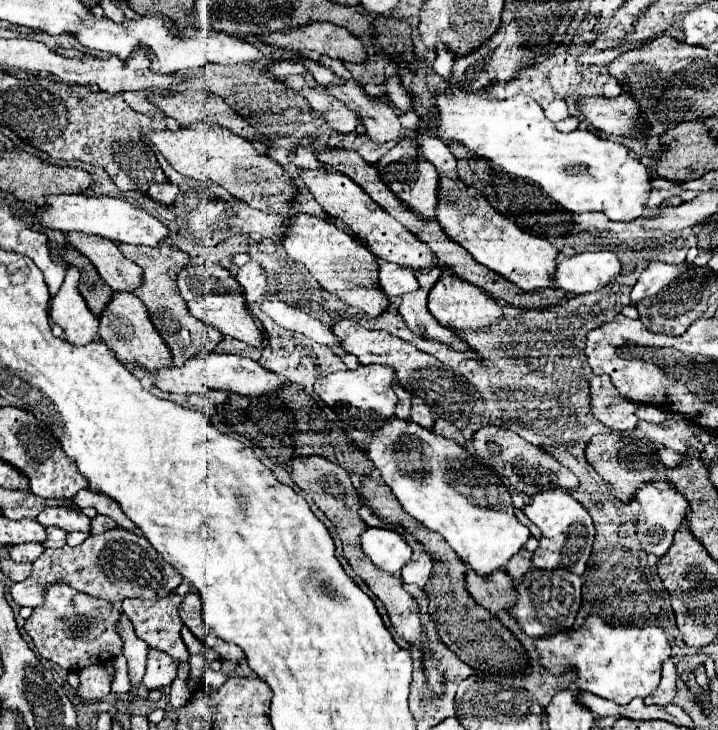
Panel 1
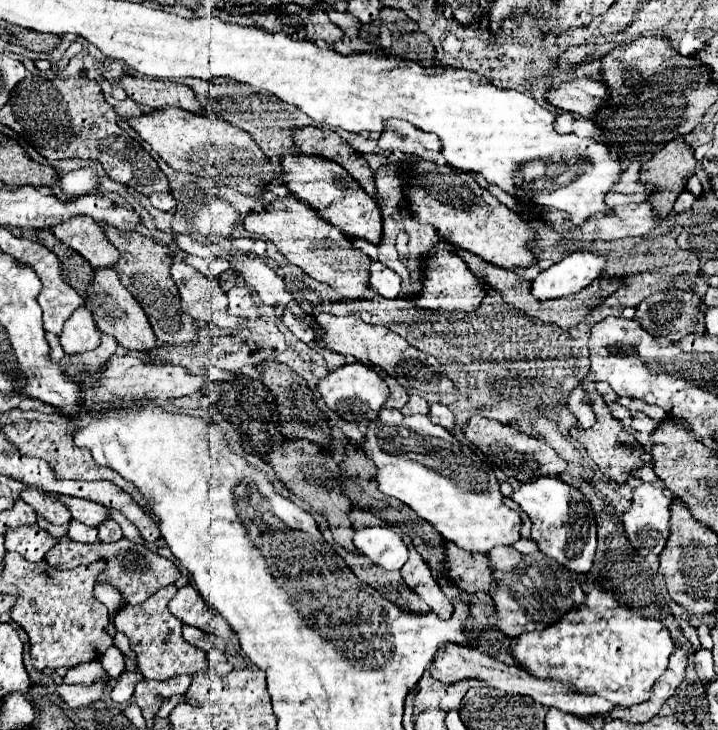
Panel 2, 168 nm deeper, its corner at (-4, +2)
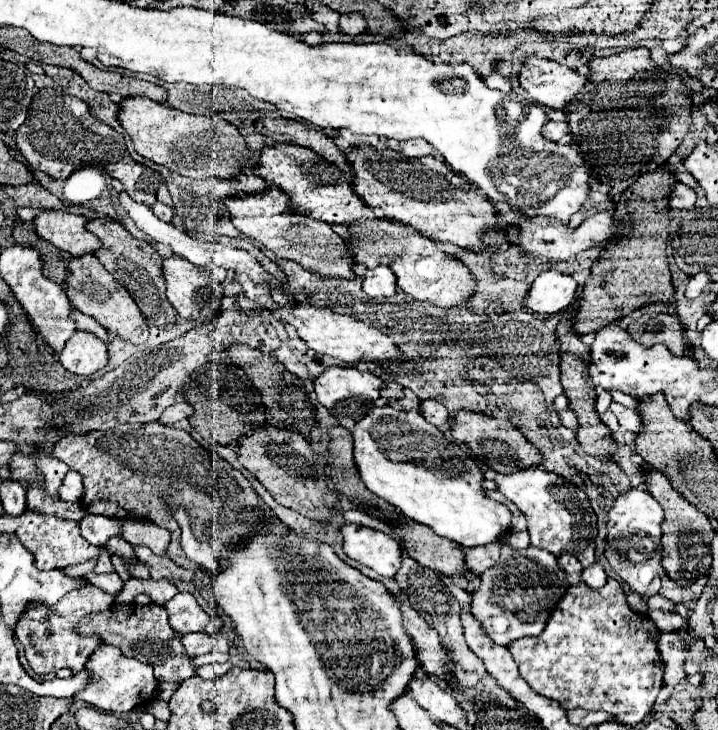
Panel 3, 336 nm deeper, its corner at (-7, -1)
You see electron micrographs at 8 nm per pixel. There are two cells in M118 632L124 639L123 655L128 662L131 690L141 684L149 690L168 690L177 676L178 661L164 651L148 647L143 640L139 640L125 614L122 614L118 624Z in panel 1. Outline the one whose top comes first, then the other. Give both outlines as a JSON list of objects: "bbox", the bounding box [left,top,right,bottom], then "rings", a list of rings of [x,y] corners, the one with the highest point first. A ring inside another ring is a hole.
[{"bbox":[118,614,148,690],"rings":[[[122,614],[121,622],[118,624],[118,632],[124,639],[123,655],[128,662],[130,688],[135,690],[142,684],[146,672],[148,646],[143,640],[139,640],[132,623],[125,614]]]},{"bbox":[142,647,178,690],"rings":[[[148,647],[146,672],[142,684],[149,690],[168,690],[175,680],[178,671],[178,661],[164,651]]]}]

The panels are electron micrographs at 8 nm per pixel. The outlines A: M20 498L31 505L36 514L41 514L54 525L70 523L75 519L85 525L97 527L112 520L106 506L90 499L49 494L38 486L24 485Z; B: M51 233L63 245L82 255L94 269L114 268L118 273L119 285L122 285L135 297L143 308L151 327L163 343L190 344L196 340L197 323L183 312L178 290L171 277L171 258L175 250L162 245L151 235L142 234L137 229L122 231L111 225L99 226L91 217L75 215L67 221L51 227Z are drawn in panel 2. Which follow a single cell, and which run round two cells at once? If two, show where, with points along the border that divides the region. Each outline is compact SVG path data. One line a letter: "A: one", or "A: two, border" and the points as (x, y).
A: two, border (52, 494), (53, 497), (56, 497), (67, 506), (72, 518)
B: two, border (101, 226), (100, 229), (118, 252), (118, 258), (114, 267)

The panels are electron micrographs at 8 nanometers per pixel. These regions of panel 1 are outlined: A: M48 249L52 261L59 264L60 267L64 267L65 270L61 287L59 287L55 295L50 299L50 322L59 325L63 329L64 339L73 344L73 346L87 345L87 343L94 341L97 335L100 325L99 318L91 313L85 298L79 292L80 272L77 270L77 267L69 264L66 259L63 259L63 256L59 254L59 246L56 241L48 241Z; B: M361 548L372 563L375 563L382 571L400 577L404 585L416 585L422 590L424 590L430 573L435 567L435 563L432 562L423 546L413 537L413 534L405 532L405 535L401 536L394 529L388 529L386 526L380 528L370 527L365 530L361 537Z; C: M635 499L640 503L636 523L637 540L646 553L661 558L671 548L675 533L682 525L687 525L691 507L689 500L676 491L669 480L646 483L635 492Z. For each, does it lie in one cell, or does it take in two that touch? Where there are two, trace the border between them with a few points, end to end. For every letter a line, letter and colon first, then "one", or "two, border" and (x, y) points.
A: one
B: two, border (404, 536), (403, 538), (410, 546), (412, 554), (398, 576)
C: one

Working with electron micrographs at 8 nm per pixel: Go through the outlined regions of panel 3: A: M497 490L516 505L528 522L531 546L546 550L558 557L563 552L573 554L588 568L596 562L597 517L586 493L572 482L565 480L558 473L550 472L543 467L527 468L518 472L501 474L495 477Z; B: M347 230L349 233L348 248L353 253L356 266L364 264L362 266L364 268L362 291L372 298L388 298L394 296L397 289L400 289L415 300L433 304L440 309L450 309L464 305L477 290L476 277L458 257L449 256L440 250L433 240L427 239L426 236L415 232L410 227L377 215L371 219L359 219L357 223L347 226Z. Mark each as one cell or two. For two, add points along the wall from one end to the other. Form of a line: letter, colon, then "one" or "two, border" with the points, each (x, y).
A: one
B: two, border (364, 269), (373, 268), (380, 264), (385, 265), (393, 273), (397, 288)

